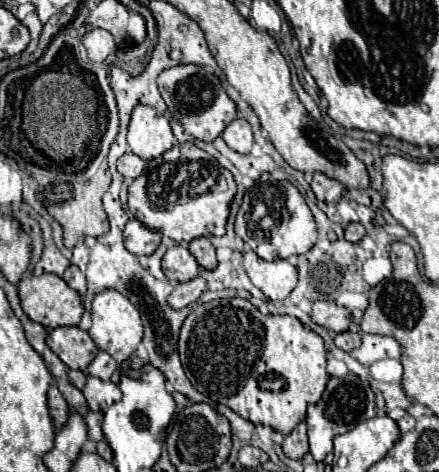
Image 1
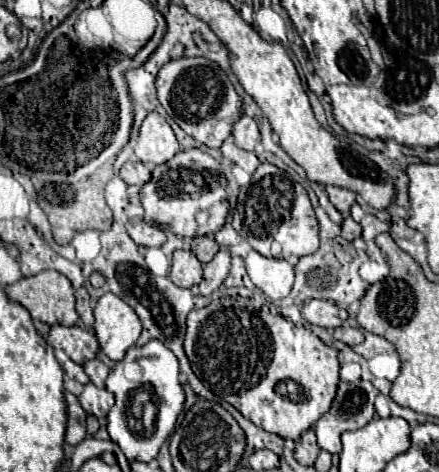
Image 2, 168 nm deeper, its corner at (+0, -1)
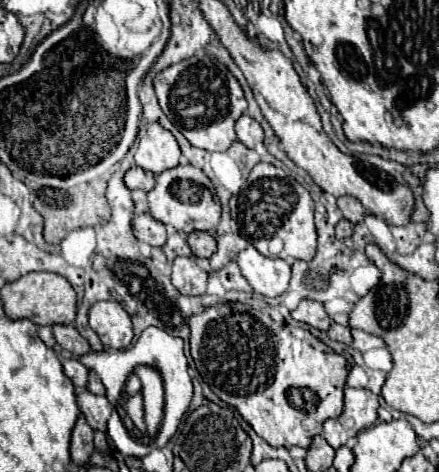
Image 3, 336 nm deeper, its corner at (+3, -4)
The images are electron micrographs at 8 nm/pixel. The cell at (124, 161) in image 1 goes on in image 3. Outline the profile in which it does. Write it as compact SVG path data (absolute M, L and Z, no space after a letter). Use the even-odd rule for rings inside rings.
M134 166L134 168L130 168L130 170L126 172L124 182L126 182L126 186L128 186L130 190L142 188L142 190L150 192L150 190L154 188L154 174L152 174L152 172L146 172L146 170L138 168L138 166Z

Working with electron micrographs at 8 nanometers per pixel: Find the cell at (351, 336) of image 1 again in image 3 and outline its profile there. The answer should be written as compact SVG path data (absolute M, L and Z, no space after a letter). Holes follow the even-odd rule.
M332 322L330 330L328 330L328 336L330 336L330 340L336 340L336 342L344 342L344 344L350 344L350 342L352 342L350 328L340 326L340 324L336 324L336 322Z

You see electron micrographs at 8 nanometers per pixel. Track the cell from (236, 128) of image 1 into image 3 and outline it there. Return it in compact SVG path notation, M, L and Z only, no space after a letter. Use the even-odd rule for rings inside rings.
M242 114L236 122L236 134L238 134L238 140L248 146L248 148L254 148L258 142L264 140L264 130L262 126L248 114Z

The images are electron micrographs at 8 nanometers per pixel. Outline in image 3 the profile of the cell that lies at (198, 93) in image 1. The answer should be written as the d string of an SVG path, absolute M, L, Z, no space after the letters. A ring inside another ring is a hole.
M192 56L162 70L154 80L160 108L186 140L204 150L228 150L236 140L234 124L246 110L246 98L234 74L214 56Z

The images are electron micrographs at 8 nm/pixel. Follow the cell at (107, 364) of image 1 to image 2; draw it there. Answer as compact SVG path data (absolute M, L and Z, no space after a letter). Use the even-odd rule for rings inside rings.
M91 359L91 361L87 361L87 363L83 365L83 369L85 369L85 373L89 375L89 379L91 379L97 387L105 387L105 379L107 379L107 375L111 373L109 365L105 365L101 359Z

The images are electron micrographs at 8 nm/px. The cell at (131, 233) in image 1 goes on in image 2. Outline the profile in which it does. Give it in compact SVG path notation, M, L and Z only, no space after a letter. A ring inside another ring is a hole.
M141 217L127 223L127 233L141 247L161 247L165 243L165 233L159 227L145 223Z

